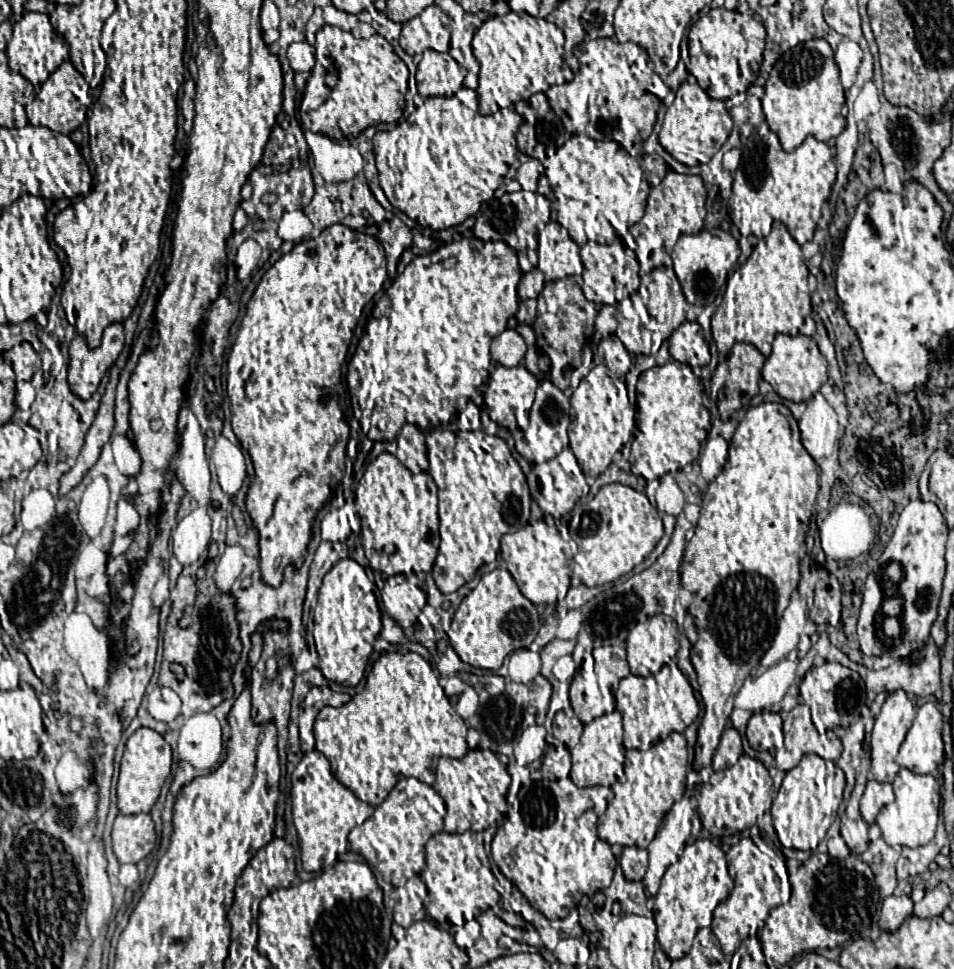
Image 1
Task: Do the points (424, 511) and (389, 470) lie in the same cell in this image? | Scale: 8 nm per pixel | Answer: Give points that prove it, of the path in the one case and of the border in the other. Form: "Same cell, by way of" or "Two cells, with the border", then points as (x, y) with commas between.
Same cell, by way of (420, 504)

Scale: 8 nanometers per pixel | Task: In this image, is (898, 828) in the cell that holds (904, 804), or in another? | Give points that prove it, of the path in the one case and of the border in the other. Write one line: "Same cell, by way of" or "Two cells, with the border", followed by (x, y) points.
Same cell, by way of (899, 820)

